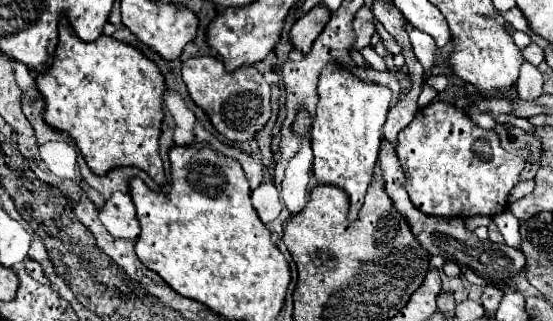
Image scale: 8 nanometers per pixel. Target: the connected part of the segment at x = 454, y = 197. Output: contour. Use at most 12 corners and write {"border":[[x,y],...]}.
{"border":[[430,103],[398,135],[410,201],[496,217],[524,157]]}

